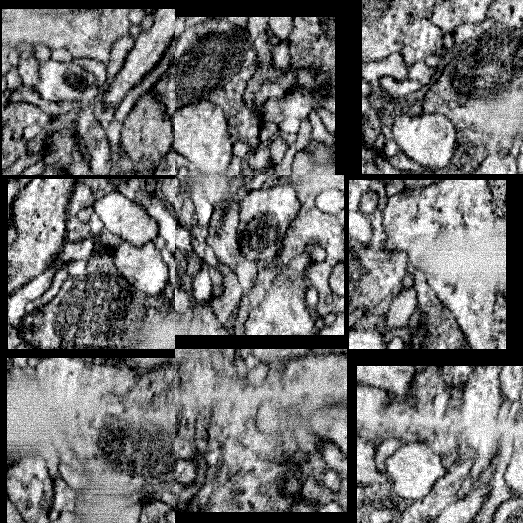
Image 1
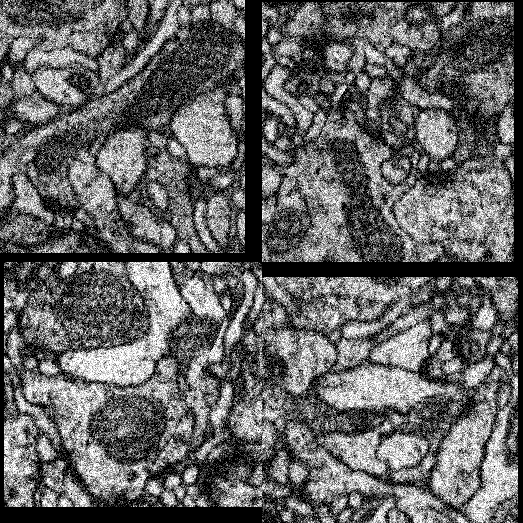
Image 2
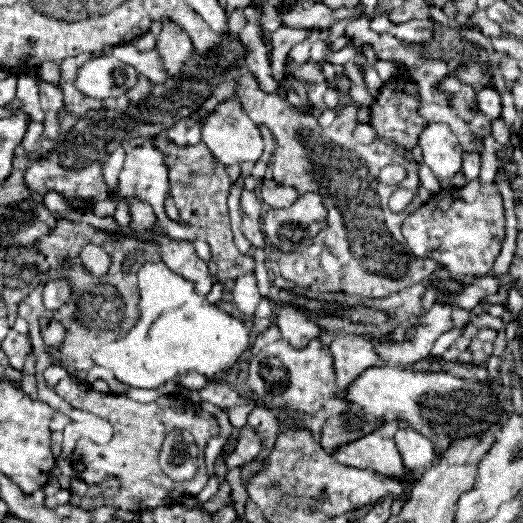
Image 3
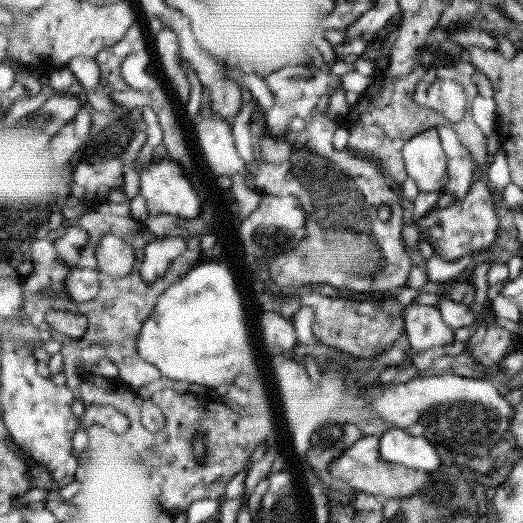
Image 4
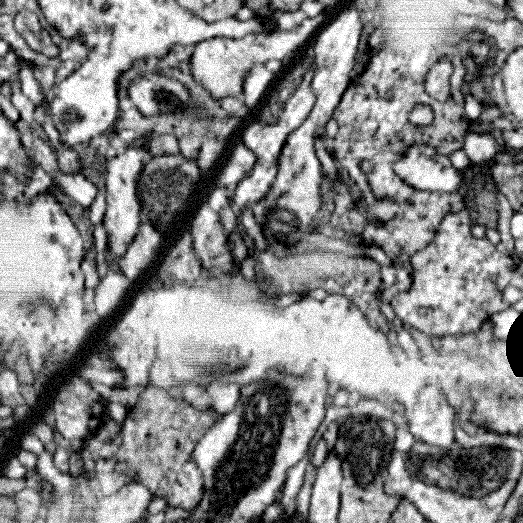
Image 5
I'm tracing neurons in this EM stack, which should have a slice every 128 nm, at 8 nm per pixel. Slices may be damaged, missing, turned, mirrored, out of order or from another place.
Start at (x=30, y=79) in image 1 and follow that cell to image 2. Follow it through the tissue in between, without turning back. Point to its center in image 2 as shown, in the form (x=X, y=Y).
(x=23, y=85)

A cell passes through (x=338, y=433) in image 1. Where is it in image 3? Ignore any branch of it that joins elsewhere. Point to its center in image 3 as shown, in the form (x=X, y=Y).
(x=378, y=451)

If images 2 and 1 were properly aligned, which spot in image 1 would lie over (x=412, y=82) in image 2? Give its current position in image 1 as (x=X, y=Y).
(x=415, y=93)

